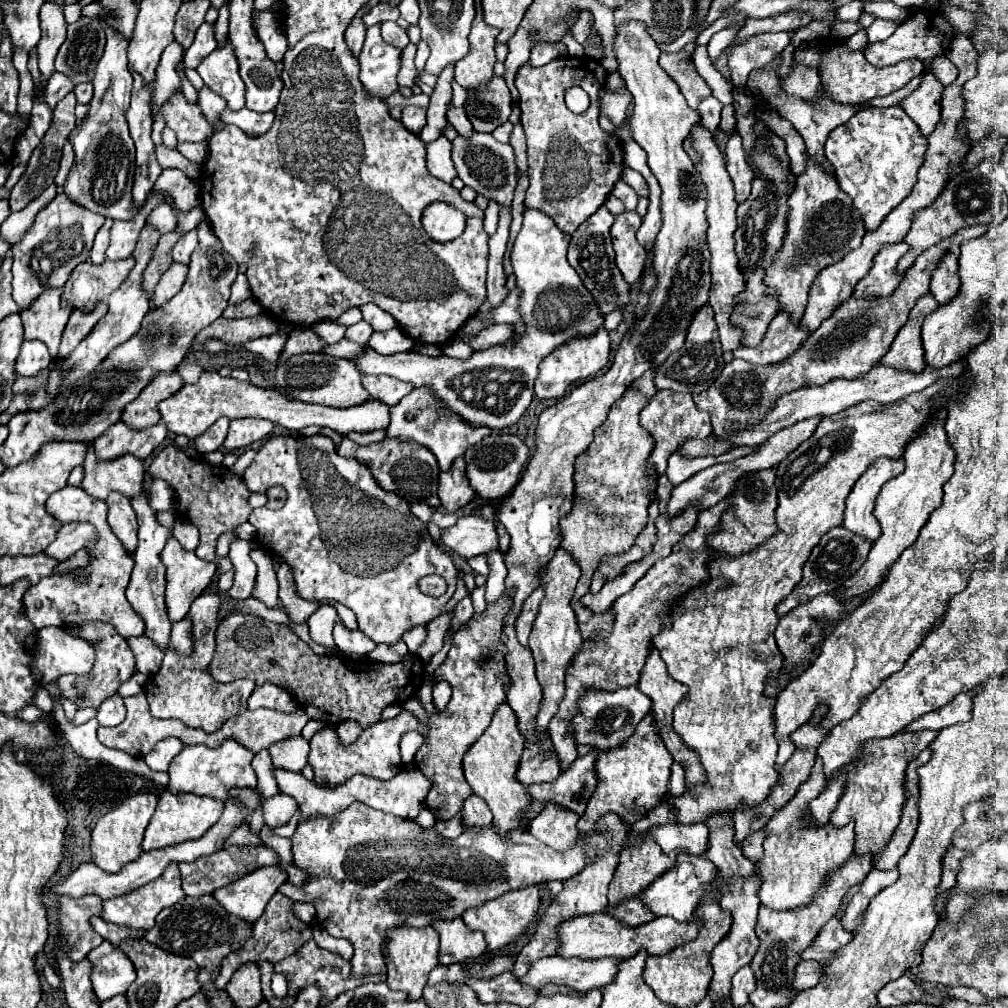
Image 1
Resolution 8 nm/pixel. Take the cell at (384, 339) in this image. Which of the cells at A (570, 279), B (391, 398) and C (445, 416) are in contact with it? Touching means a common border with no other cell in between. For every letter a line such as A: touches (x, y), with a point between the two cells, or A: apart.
A: touches (389, 354)
B: apart
C: apart

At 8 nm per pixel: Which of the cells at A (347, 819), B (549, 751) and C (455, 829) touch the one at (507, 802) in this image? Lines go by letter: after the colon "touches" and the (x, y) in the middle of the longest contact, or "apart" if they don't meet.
A: touches (510, 834)
B: touches (519, 766)
C: apart

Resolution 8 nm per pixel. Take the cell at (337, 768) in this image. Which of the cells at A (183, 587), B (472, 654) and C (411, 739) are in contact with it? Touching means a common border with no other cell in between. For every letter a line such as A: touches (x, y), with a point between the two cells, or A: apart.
A: apart
B: touches (419, 720)
C: touches (400, 742)

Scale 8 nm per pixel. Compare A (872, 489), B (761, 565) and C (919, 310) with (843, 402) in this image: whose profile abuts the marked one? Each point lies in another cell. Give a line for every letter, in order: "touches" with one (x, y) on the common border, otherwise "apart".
A: apart
B: touches (895, 401)
C: touches (902, 369)

